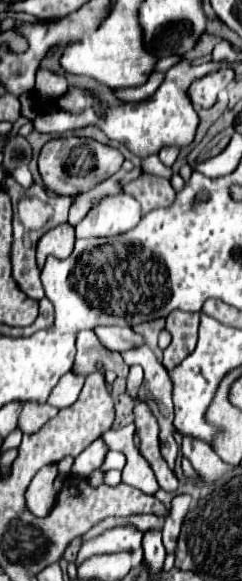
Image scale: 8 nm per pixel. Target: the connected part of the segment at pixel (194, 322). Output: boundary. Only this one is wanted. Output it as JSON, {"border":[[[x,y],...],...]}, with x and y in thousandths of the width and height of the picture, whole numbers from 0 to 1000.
{"border":[[[711,534],[686,544],[686,568],[711,575],[711,589],[678,602],[678,620],[669,620],[686,637],[711,637],[810,599],[818,554],[826,554],[818,540],[785,540],[752,534]]]}

